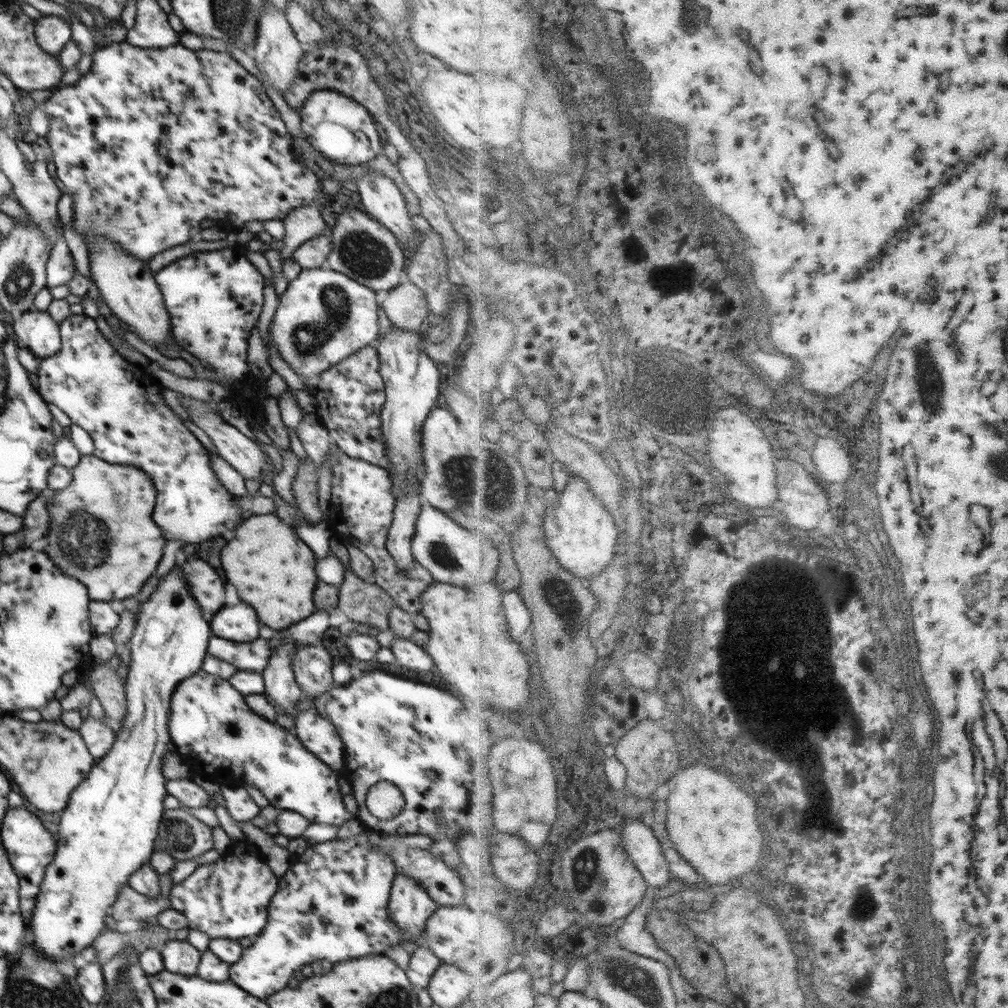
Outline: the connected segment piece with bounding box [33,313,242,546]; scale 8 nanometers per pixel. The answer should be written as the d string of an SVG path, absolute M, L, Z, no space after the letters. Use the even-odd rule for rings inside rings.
M72 313L66 321L59 325L59 334L61 337L61 348L52 357L44 358L39 360L40 366L38 366L38 376L33 377L37 392L42 396L42 399L46 403L53 404L60 410L64 411L71 419L74 424L81 426L94 441L94 452L93 455L97 456L101 460L114 465L132 465L146 473L150 477L151 481L154 483L156 489L157 501L154 507L153 519L157 522L157 525L162 529L167 540L182 540L185 542L186 546L188 544L194 544L194 542L204 542L214 536L228 536L226 532L228 530L234 530L238 524L241 522L242 512L238 508L238 505L234 503L232 499L232 494L230 494L218 481L218 478L214 471L212 470L212 464L210 460L210 453L198 441L198 438L182 423L182 419L176 417L171 408L166 404L163 398L163 388L152 379L145 368L136 363L132 363L126 358L122 357L122 354L118 354L114 350L114 346L105 339L97 328L95 319L82 314Z

